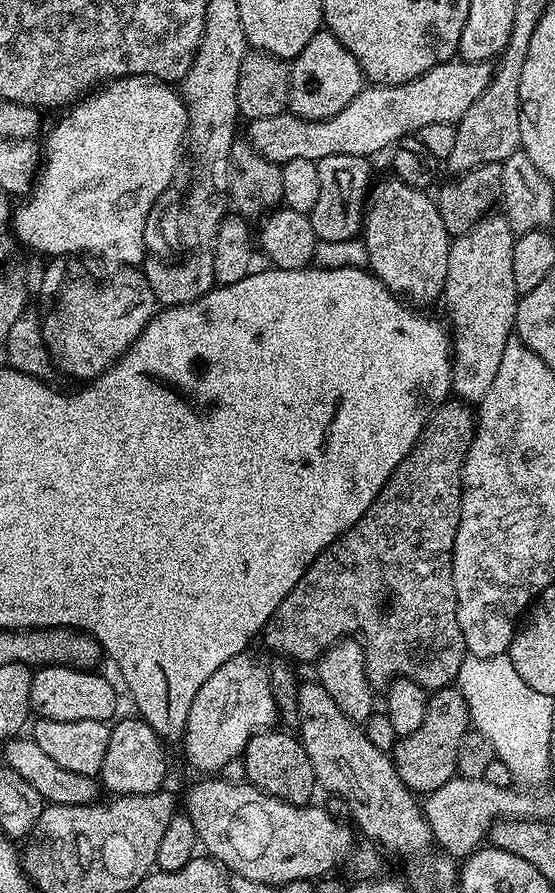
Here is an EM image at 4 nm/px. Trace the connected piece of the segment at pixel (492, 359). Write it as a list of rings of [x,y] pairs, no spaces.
[[[489,214],[483,216],[466,234],[455,237],[448,246],[448,265],[443,299],[448,300],[448,316],[452,319],[451,331],[454,343],[450,352],[452,358],[452,392],[461,401],[479,402],[486,390],[494,383],[498,366],[502,363],[502,352],[513,339],[516,326],[516,307],[521,293],[514,286],[514,242],[517,233],[512,231],[507,216]]]

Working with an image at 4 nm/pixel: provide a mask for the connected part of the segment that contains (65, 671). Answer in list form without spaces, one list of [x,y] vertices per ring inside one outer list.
[[[66,664],[37,667],[32,673],[30,686],[32,712],[41,720],[54,722],[111,721],[117,715],[116,688],[106,677],[99,676],[98,673],[96,670],[70,668]]]

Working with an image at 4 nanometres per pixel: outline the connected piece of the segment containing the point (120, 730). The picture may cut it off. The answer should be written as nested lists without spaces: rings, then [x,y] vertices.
[[[119,720],[110,728],[106,758],[102,758],[98,773],[99,783],[116,796],[150,795],[161,791],[165,787],[164,779],[168,776],[168,760],[164,757],[165,741],[145,720]]]

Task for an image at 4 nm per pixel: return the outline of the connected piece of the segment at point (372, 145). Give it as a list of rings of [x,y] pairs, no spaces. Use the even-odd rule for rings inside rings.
[[[453,58],[405,84],[365,86],[338,114],[324,120],[306,120],[285,110],[274,118],[247,121],[246,139],[262,158],[281,166],[294,162],[294,158],[318,161],[334,154],[372,158],[375,152],[391,149],[405,136],[419,134],[422,126],[430,126],[430,122],[456,124],[478,102],[493,71],[488,62],[471,64],[469,60]]]

